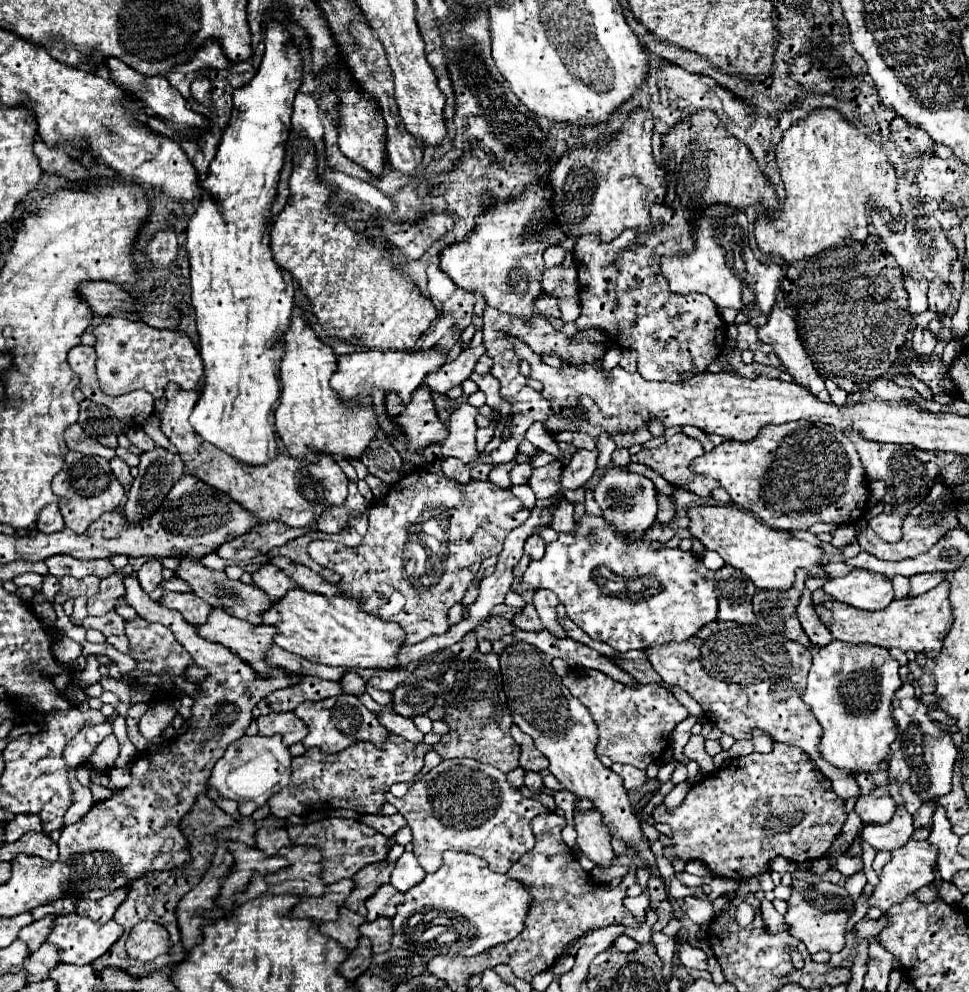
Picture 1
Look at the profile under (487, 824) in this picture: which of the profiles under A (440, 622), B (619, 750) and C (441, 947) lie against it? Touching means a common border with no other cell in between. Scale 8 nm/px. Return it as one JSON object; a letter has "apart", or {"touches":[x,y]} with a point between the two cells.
{"A":"apart","B":"apart","C":{"touches":[472,854]}}

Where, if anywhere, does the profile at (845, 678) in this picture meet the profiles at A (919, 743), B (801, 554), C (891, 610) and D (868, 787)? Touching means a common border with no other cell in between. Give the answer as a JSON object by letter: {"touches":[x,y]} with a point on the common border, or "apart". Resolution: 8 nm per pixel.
{"A":{"touches":[892,711]},"B":"apart","C":{"touches":[861,643]},"D":{"touches":[863,772]}}

